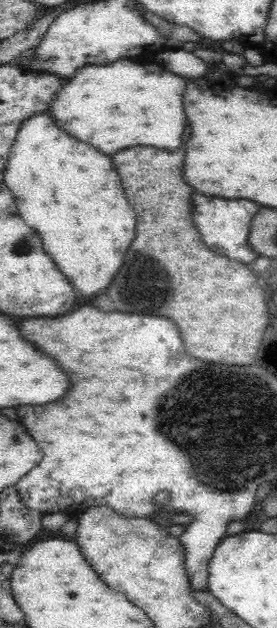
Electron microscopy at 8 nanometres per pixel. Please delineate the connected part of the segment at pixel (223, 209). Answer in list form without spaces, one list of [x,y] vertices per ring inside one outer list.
[[[194,193],[192,195],[192,205],[194,205],[194,213],[192,213],[194,225],[200,231],[202,241],[206,243],[208,249],[212,249],[218,255],[224,255],[228,259],[236,259],[236,261],[246,264],[258,259],[259,255],[248,244],[248,227],[250,227],[250,221],[254,219],[254,215],[260,209],[258,203],[250,203],[248,199],[206,201],[206,195]]]

